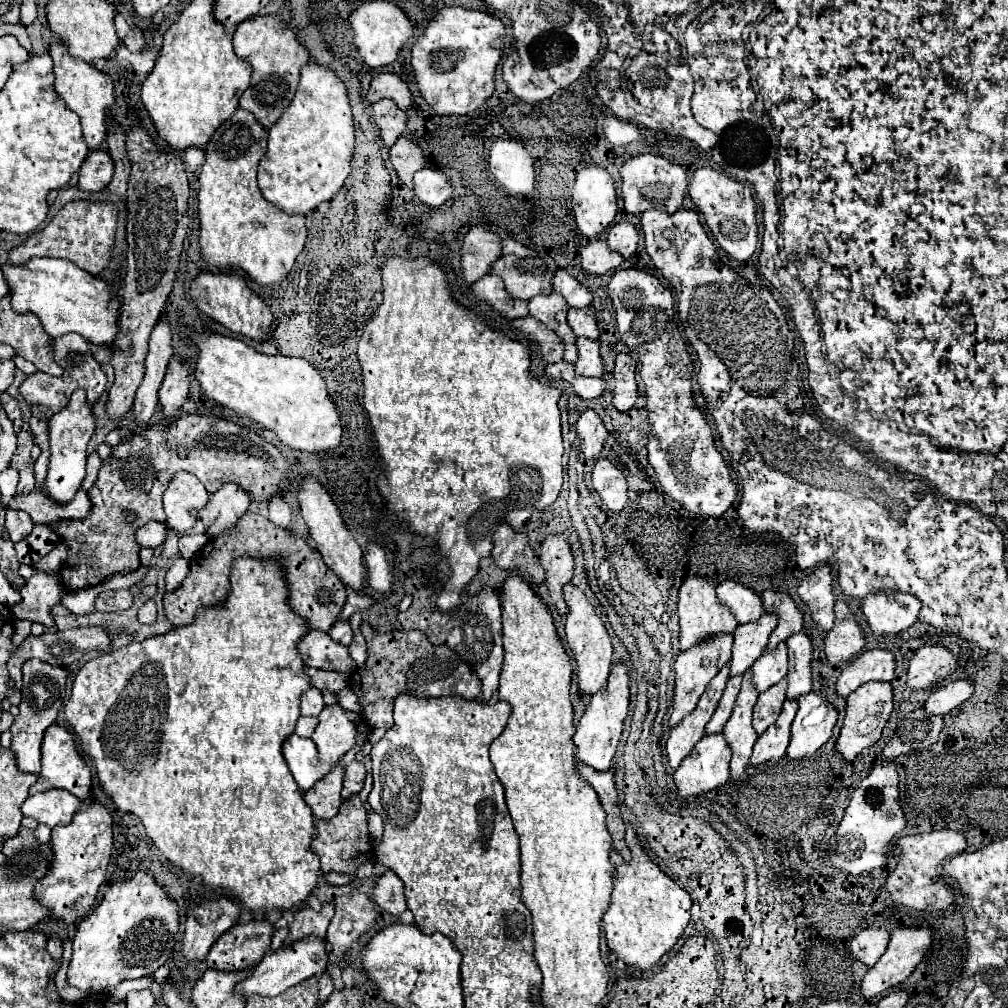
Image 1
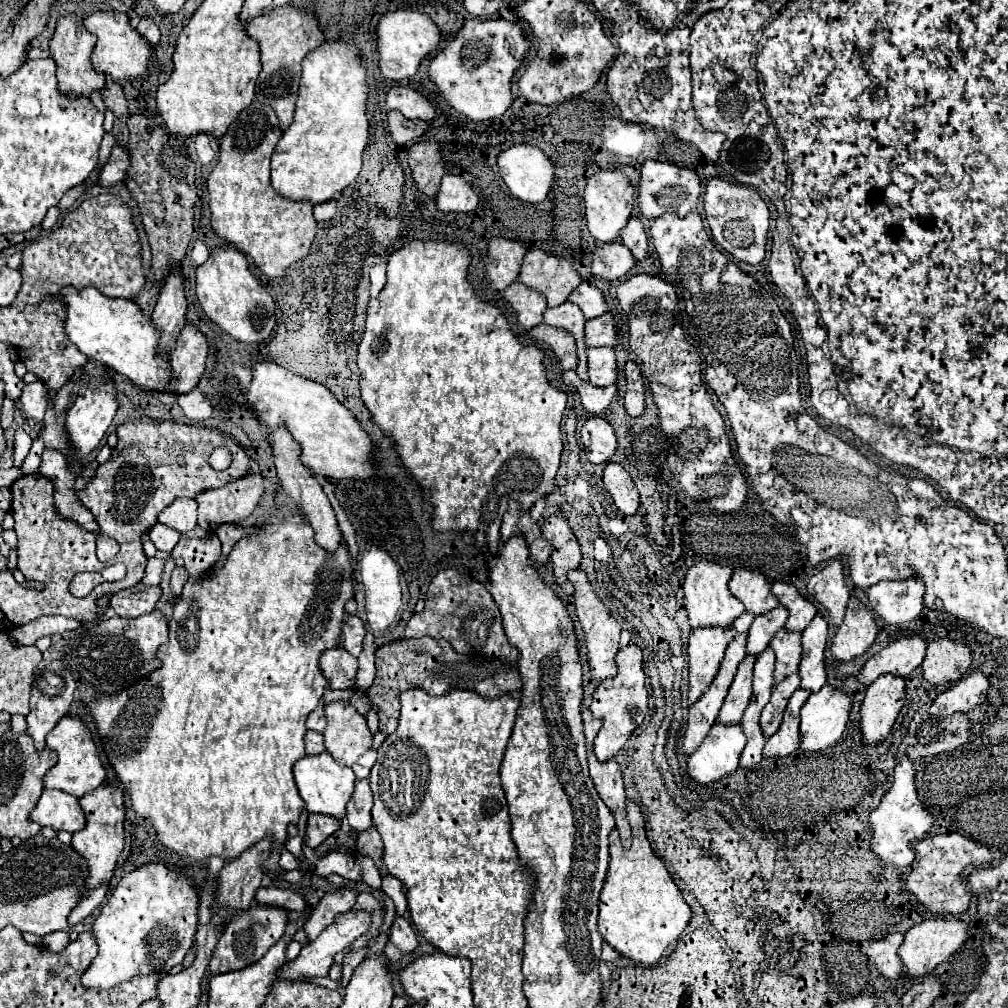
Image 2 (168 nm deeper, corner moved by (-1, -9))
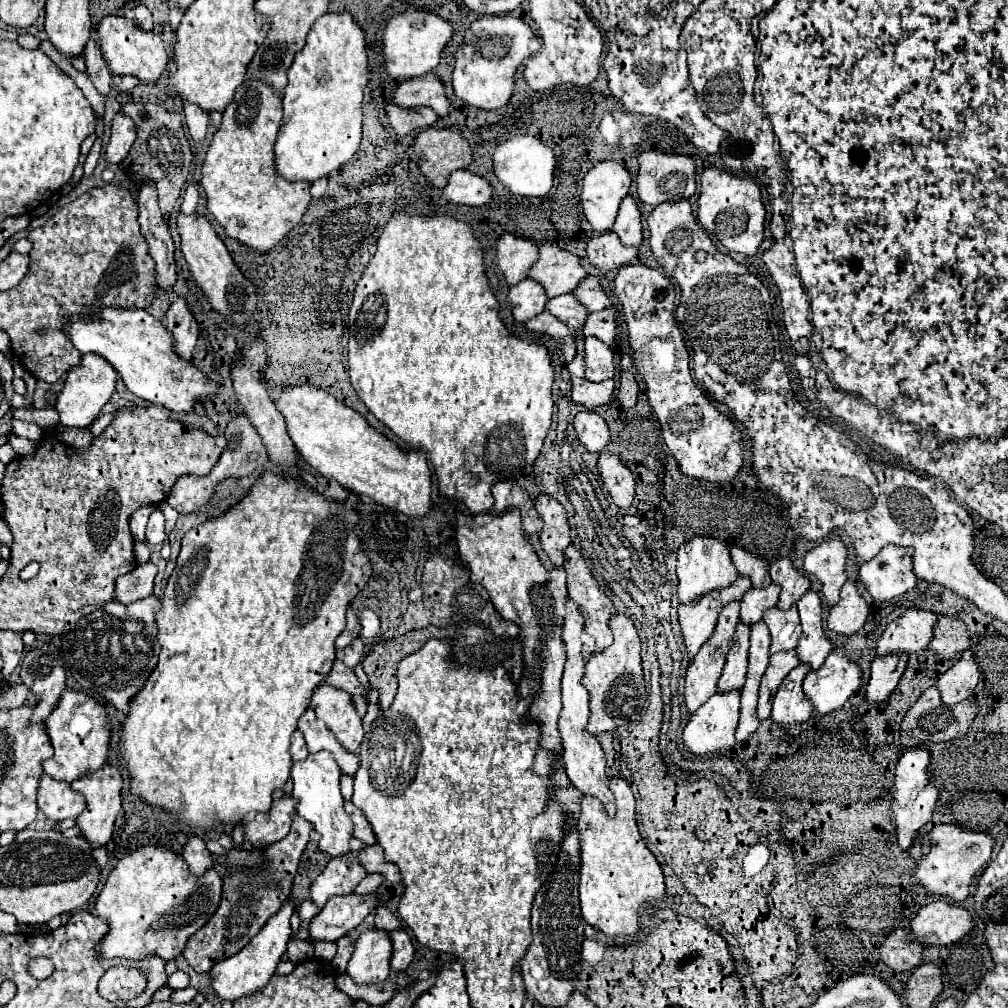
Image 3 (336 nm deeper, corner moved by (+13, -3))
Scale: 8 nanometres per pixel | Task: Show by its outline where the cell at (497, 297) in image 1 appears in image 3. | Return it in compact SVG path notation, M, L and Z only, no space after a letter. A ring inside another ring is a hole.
M526 278L509 289L509 301L515 321L525 323L545 309L547 295L539 283Z

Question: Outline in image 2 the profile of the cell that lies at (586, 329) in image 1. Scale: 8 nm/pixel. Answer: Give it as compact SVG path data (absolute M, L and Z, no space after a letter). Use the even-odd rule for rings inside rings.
M605 313L603 317L595 317L587 321L587 333L585 343L589 347L615 347L617 343L617 327L611 313Z

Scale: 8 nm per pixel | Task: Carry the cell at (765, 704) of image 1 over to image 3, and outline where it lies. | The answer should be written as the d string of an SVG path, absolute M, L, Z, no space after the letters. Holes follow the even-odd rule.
M785 651L785 653L775 653L769 661L769 667L761 679L761 687L759 687L759 703L757 703L757 719L769 719L771 715L771 703L773 703L773 695L777 691L777 687L781 685L781 681L787 677L787 673L791 669L795 669L799 665L797 653L793 651Z

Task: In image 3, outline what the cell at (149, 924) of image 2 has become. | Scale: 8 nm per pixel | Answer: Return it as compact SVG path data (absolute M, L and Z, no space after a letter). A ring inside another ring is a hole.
M141 847L125 855L109 873L95 901L93 913L109 921L109 931L103 937L103 943L95 947L97 957L145 959L155 953L163 961L175 959L183 951L187 939L217 911L221 885L223 879L215 869L209 869L203 877L193 877L183 857L163 847ZM177 905L183 905L183 911L177 911Z

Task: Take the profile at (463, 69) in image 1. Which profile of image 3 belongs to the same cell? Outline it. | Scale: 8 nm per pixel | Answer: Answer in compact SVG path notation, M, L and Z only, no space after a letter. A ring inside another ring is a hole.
M487 15L473 21L463 37L463 43L455 49L455 69L453 69L453 91L455 95L471 107L479 109L499 109L503 107L511 93L517 67L539 51L539 39L533 29L517 17Z

